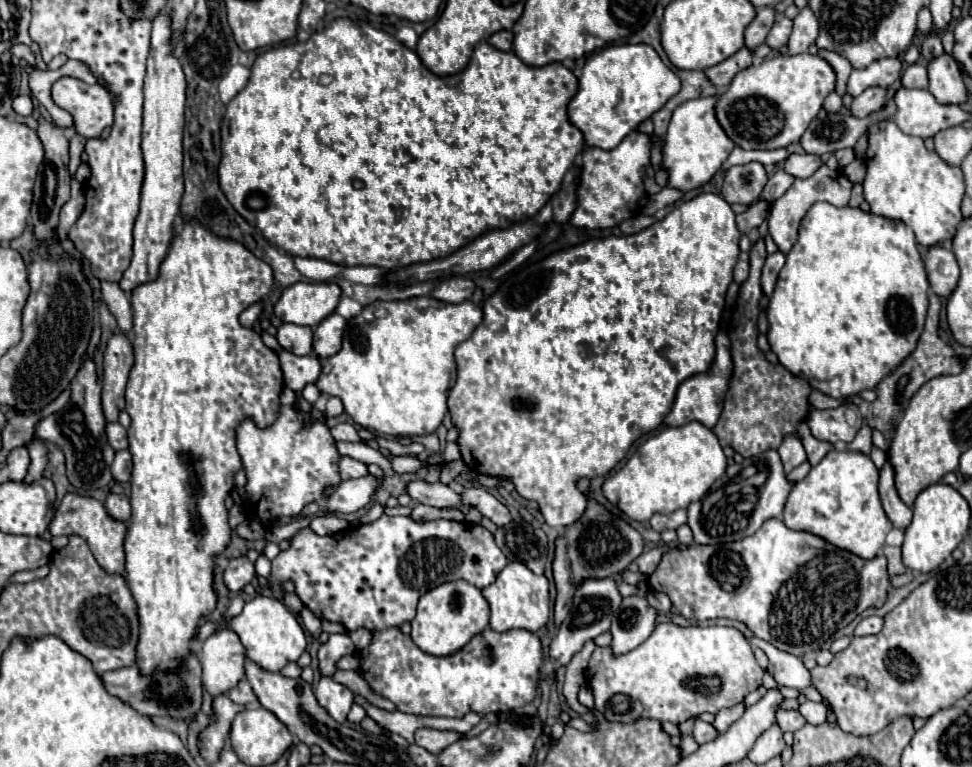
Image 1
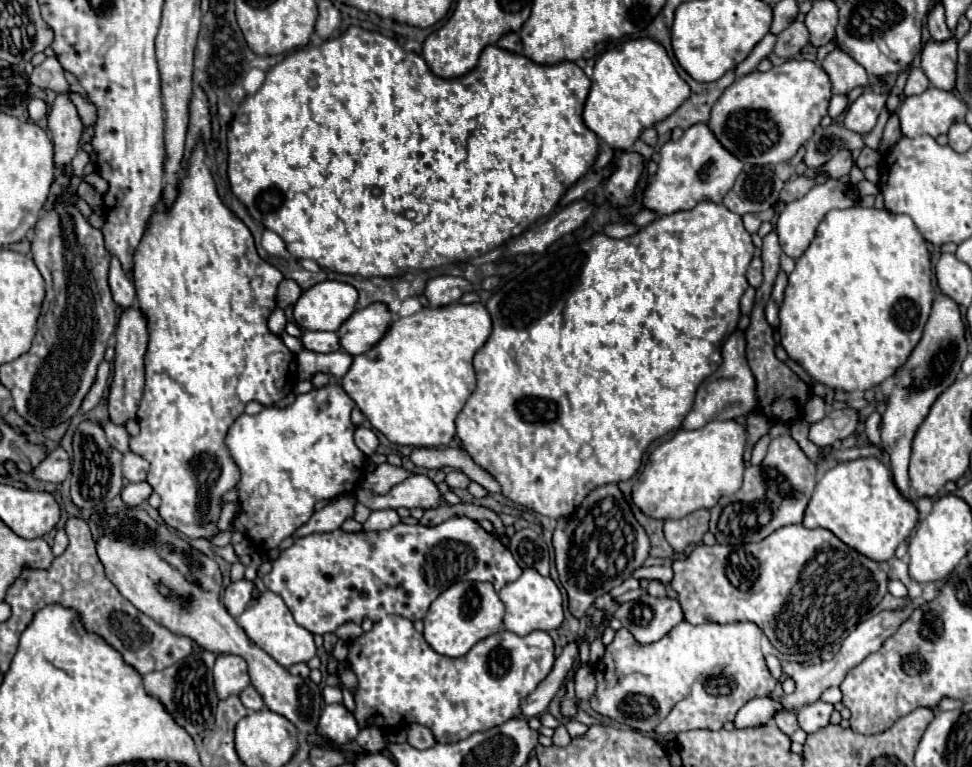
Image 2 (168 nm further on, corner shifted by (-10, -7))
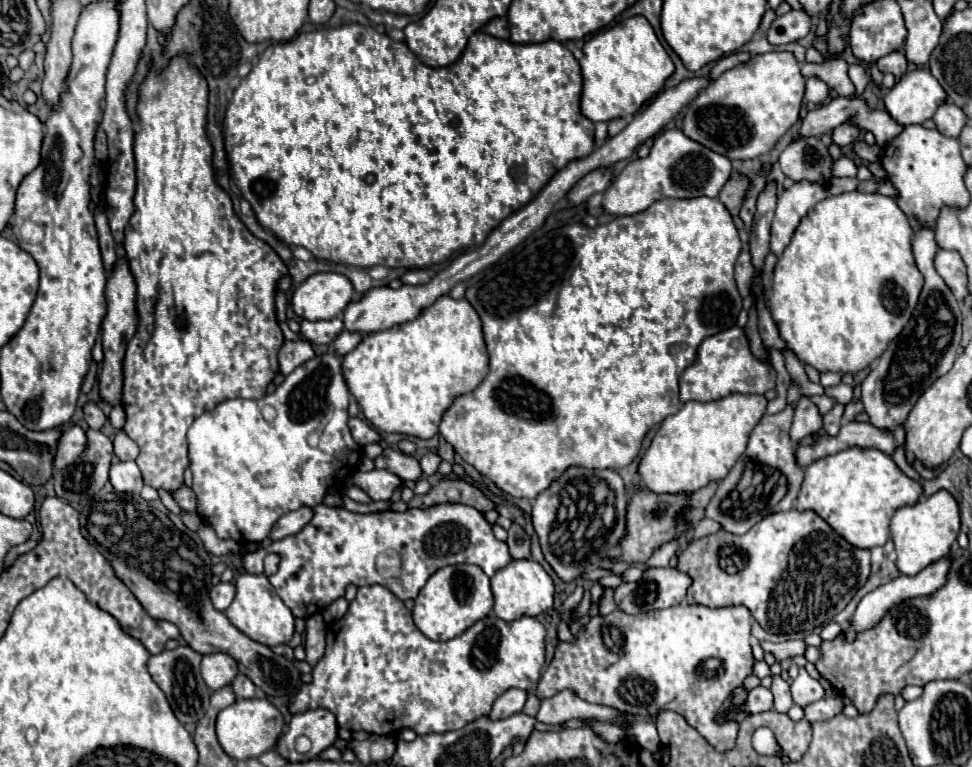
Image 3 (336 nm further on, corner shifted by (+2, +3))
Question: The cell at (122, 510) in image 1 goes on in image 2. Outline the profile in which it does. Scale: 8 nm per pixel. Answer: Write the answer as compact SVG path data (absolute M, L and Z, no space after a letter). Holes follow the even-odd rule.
M130 482L130 484L126 484L124 490L122 490L122 500L124 500L130 508L134 508L134 506L140 506L142 502L146 502L152 492L154 492L154 490L152 490L152 486L150 486L148 482Z

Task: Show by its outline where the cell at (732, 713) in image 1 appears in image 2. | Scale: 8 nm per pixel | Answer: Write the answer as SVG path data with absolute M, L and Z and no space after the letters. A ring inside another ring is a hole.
M762 696L762 698L752 698L746 702L740 712L736 714L734 726L736 728L750 728L750 726L762 726L774 718L774 714L782 708L782 702L772 698L772 696Z

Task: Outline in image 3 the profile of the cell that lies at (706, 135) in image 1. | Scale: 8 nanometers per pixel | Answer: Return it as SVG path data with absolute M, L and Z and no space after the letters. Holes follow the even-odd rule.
M680 128L664 130L654 138L650 154L646 158L632 160L618 178L604 192L602 206L606 214L624 216L638 214L650 208L662 198L696 198L696 196L718 196L722 186L732 174L732 164L726 156L716 154L688 138Z

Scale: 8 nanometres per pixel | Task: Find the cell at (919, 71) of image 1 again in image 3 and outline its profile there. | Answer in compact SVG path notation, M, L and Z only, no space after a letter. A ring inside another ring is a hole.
M896 50L896 52L880 58L880 60L876 62L876 66L878 66L880 72L890 72L890 74L894 74L896 78L900 78L900 76L904 76L906 70L908 70L908 60L906 60L906 56L904 56L902 52Z

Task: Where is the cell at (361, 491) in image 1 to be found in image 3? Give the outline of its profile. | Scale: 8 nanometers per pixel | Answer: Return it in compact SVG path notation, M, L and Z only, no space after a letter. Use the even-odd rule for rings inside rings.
M302 506L302 508L298 508L298 510L294 510L294 512L284 514L284 516L274 524L274 528L272 528L272 532L270 532L270 538L272 538L272 540L280 540L280 538L284 538L284 536L290 536L290 534L300 532L300 530L312 520L312 516L314 516L314 512L312 512L312 508L308 508L308 506Z

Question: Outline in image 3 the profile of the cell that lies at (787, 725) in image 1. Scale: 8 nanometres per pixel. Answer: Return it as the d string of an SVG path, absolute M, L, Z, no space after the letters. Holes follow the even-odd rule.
M800 668L798 678L792 680L790 690L792 690L794 704L798 704L800 708L806 708L808 704L818 702L824 696L824 688L820 686L820 682L814 680L812 676L808 676L808 672L804 668Z

